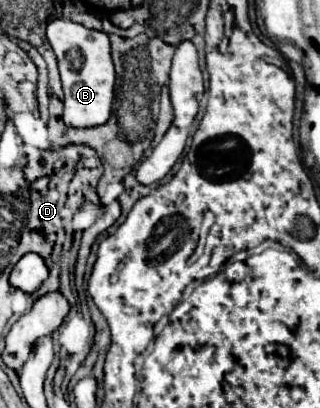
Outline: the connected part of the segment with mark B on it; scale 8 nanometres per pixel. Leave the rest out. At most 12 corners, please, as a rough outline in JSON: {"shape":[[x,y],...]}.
{"shape":[[47,25],[65,125],[105,125],[115,67],[107,33]]}

